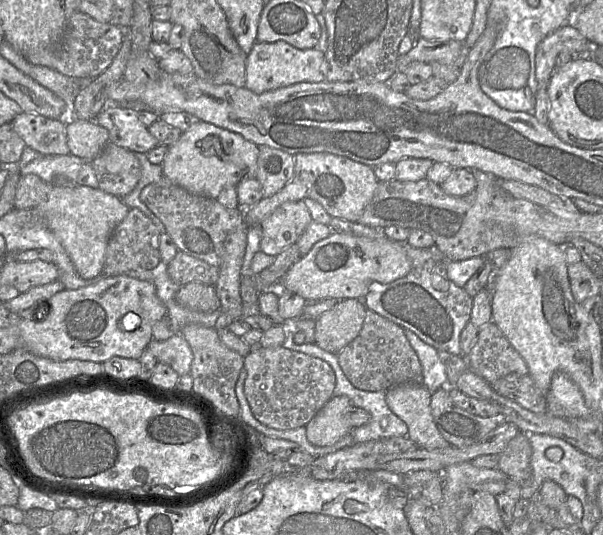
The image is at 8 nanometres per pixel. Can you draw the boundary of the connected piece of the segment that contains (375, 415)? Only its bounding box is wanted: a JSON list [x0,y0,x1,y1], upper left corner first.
[282,328,408,443]

